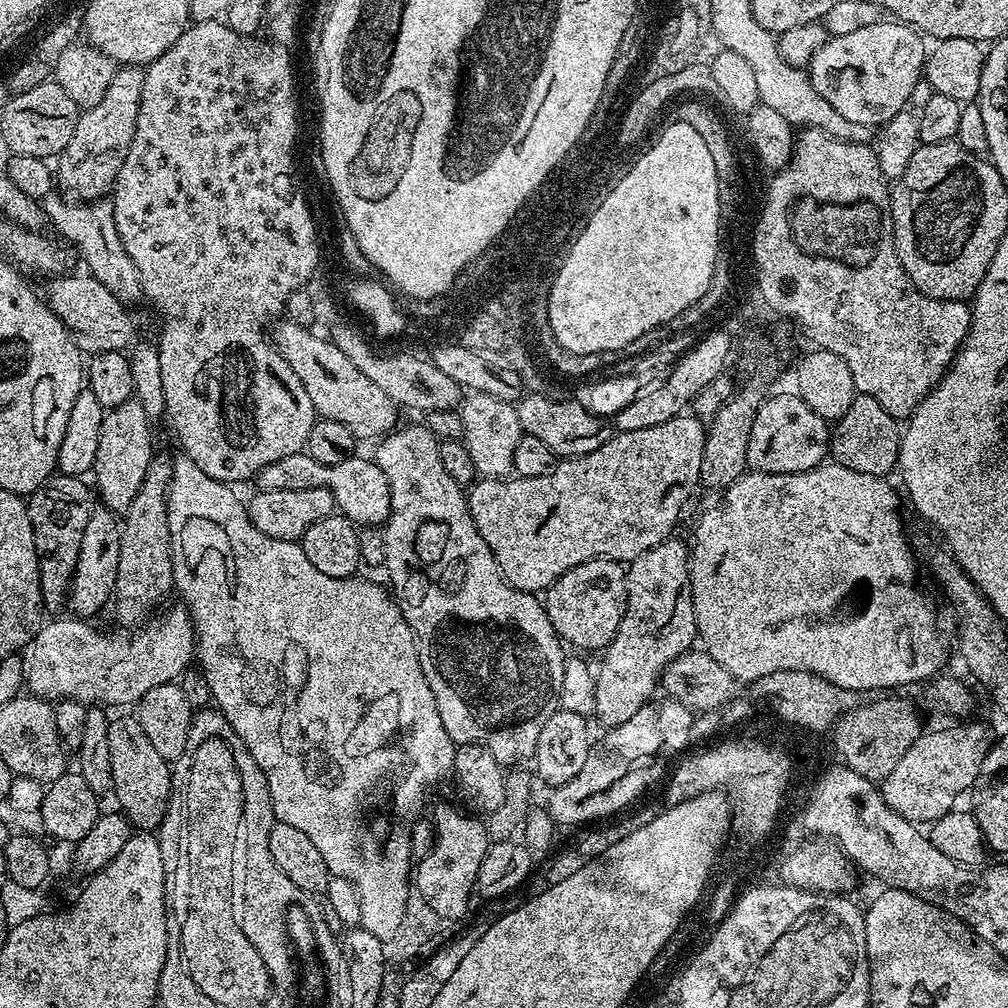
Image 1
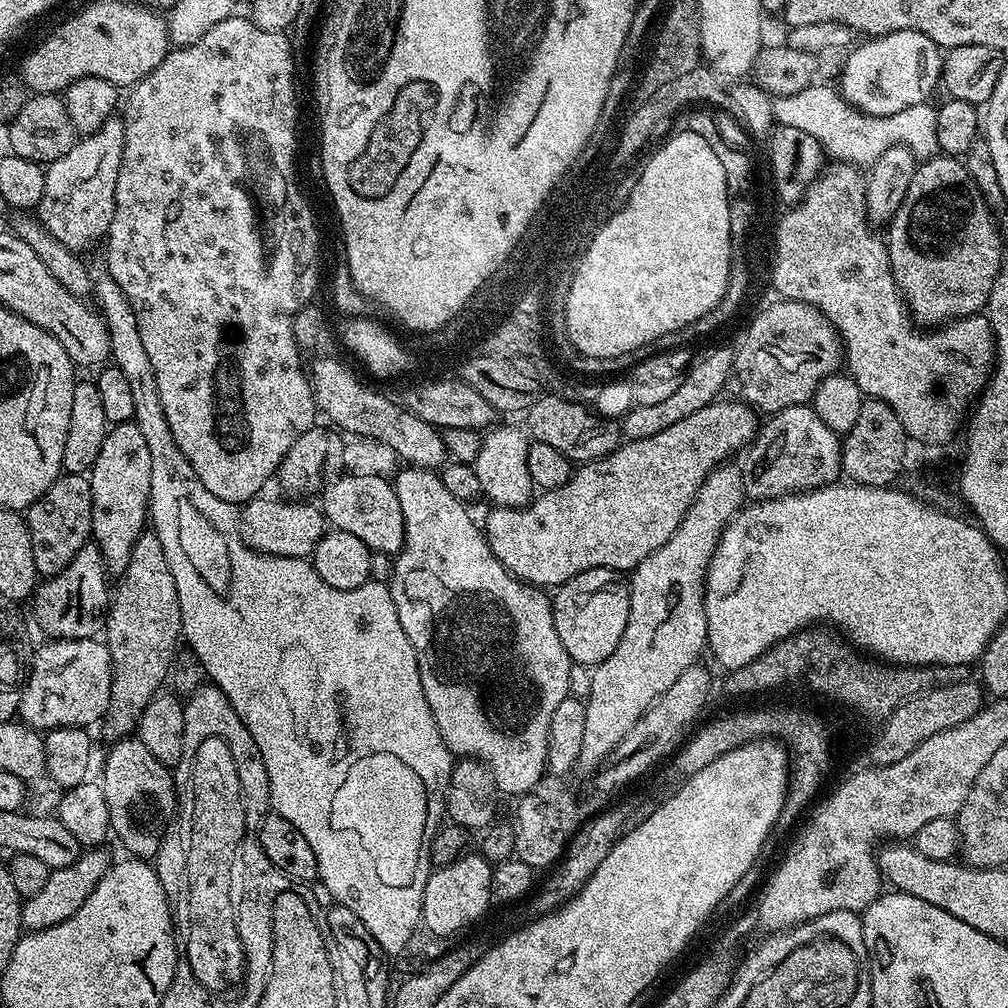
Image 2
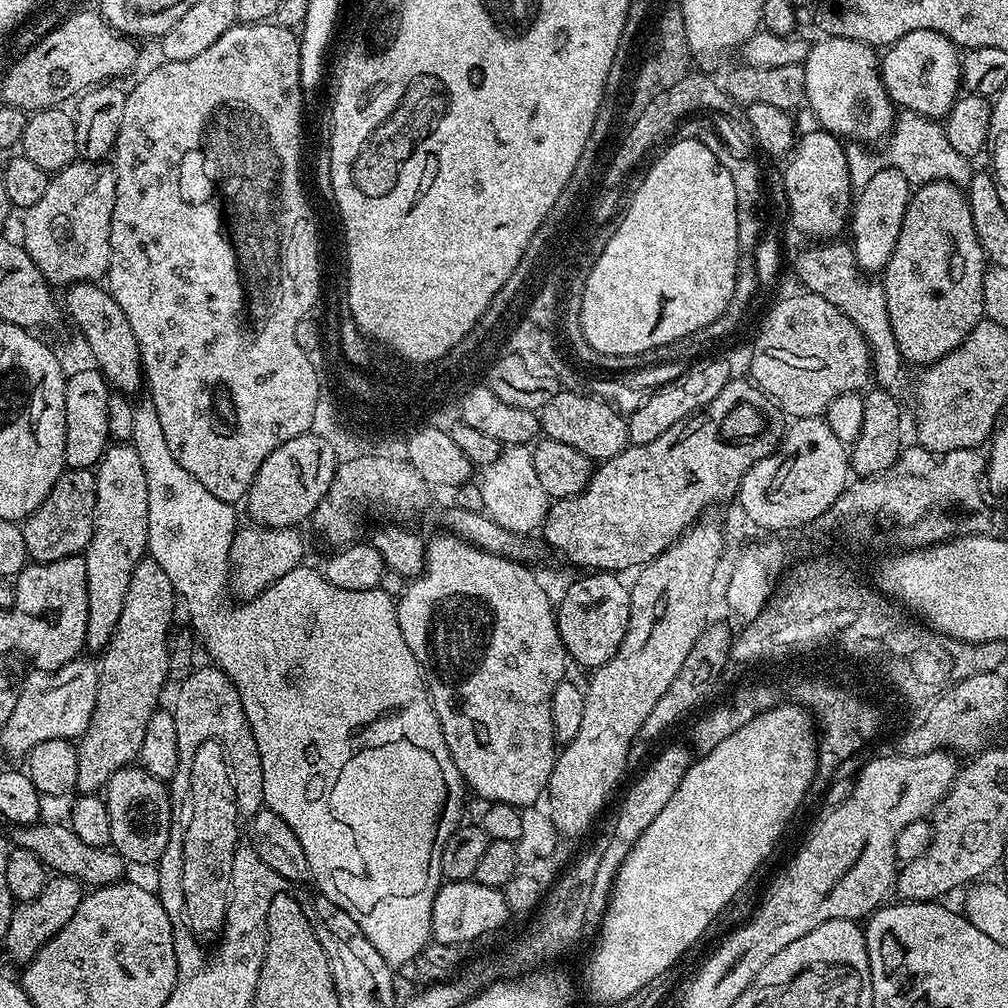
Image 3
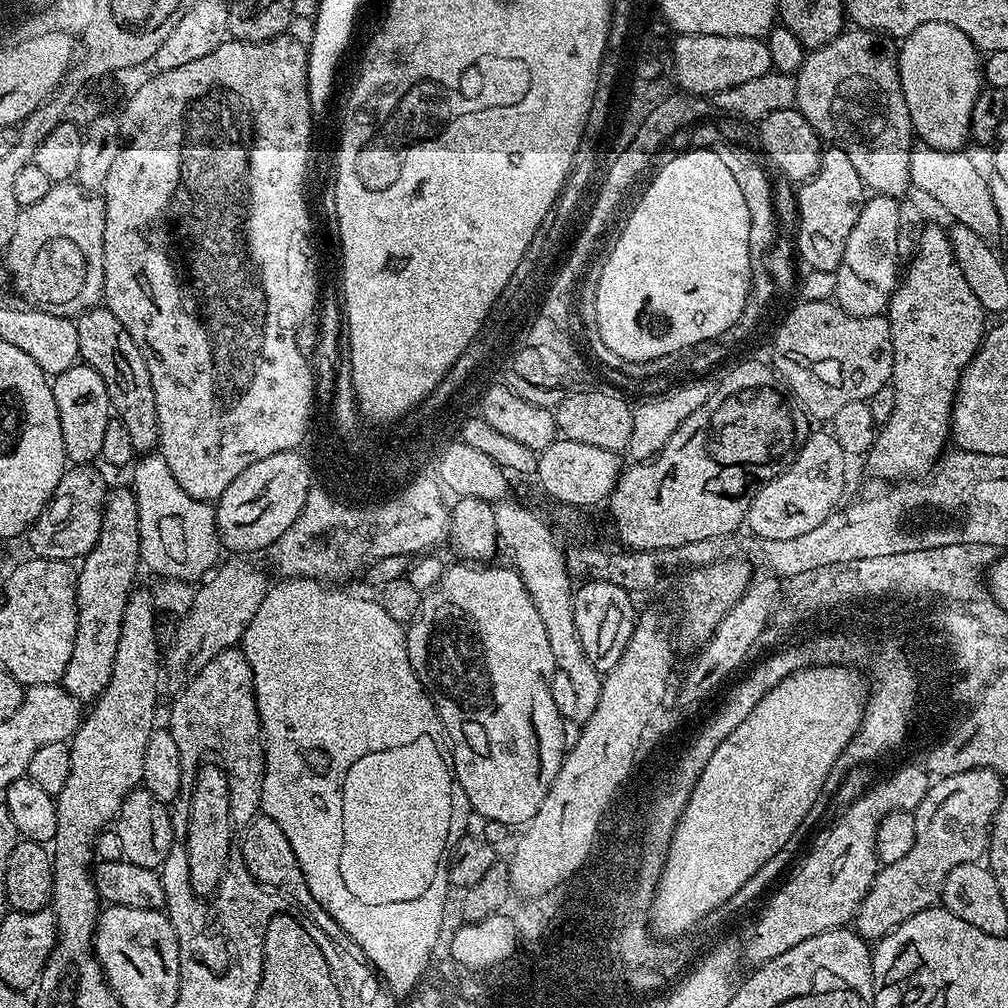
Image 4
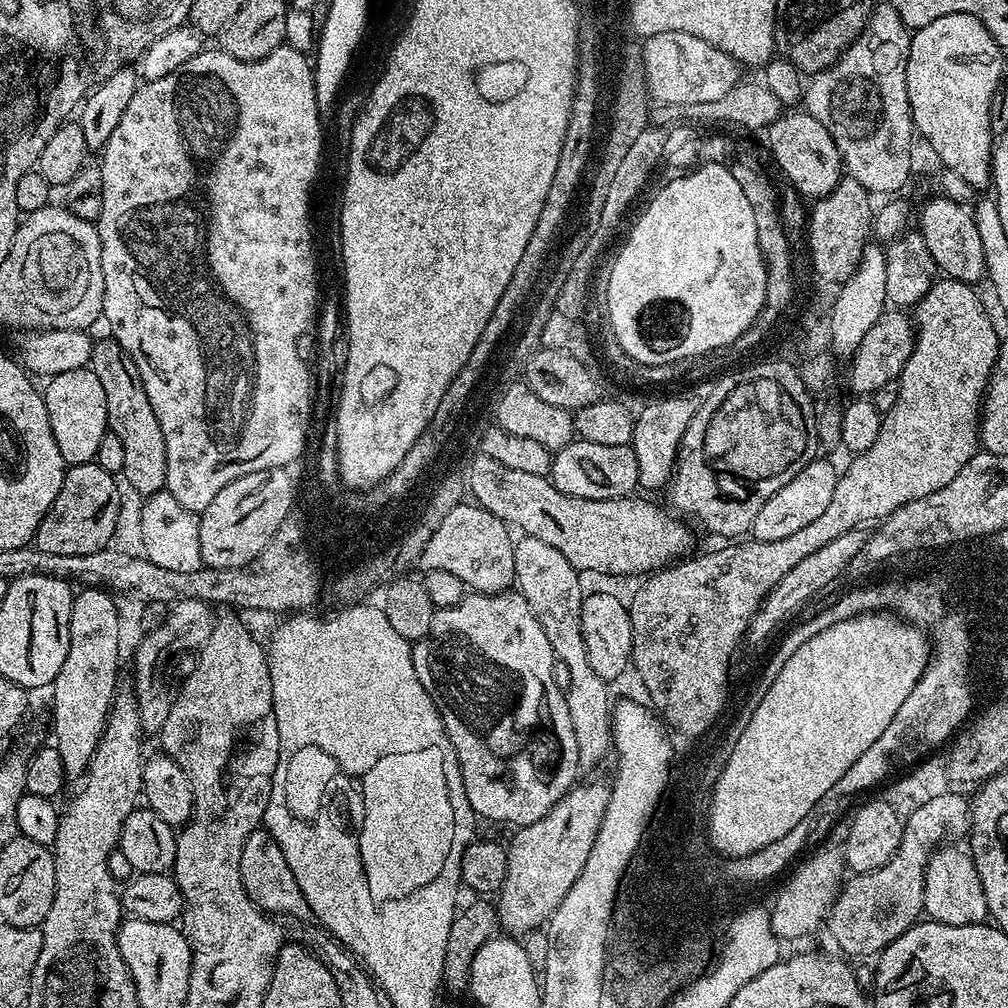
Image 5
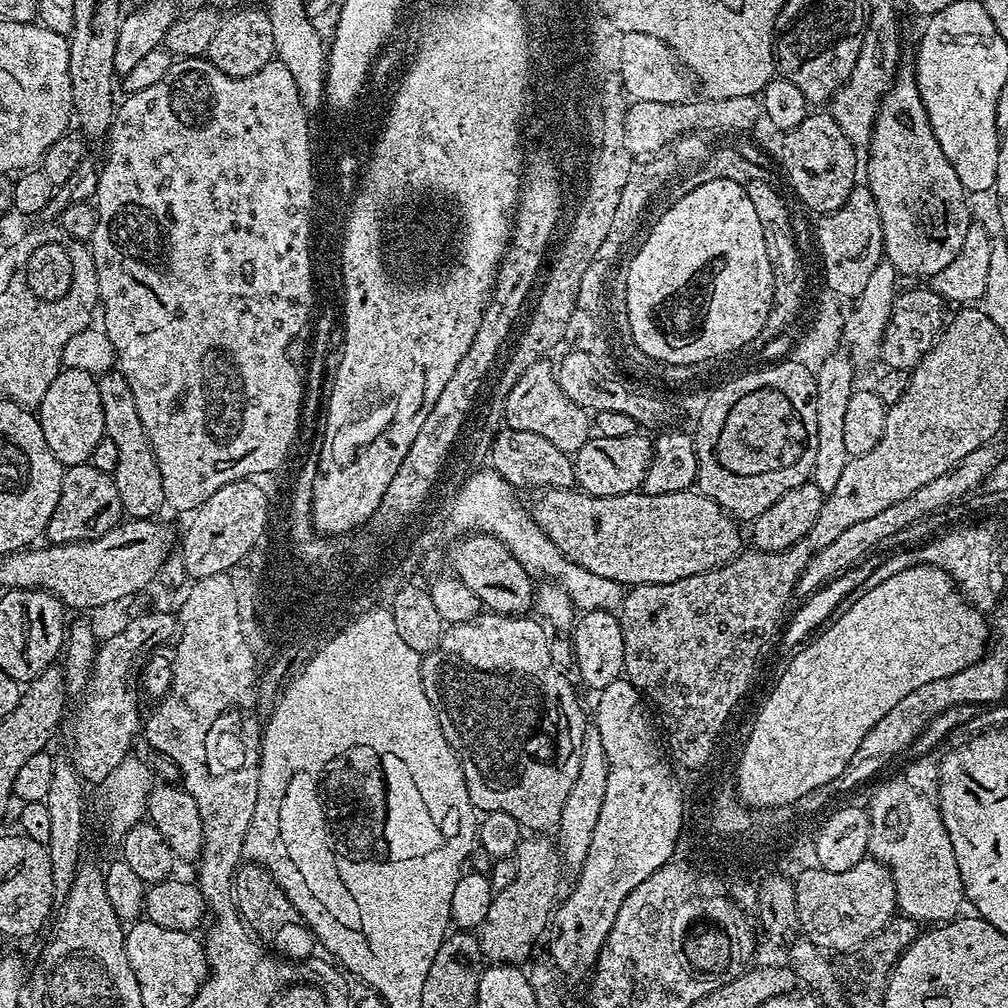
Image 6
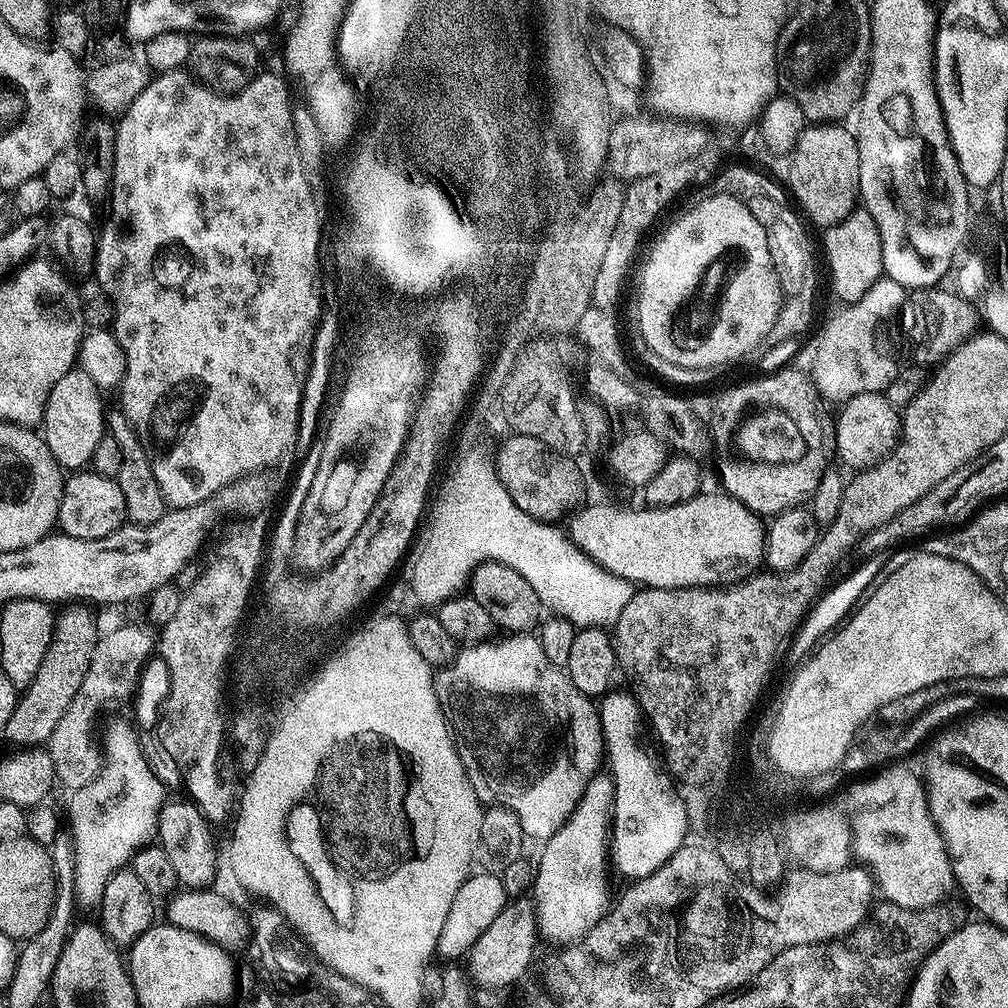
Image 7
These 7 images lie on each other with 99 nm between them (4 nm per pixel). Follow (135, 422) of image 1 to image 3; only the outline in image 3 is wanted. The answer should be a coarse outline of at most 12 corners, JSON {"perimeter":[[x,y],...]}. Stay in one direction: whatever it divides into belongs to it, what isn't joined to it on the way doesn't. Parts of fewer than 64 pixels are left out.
{"perimeter":[[131,442],[96,465],[87,651],[103,653],[148,550],[146,474]]}

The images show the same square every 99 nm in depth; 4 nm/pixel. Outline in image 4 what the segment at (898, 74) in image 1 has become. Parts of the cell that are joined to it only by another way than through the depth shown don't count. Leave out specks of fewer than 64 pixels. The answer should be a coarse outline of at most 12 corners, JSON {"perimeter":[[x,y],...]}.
{"perimeter":[[926,22],[898,48],[912,131],[959,152],[982,56],[958,26]]}

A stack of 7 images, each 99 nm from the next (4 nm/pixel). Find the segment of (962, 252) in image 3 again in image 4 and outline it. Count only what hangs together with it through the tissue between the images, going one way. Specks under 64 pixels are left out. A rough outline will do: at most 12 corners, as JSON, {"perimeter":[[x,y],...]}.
{"perimeter":[[928,226],[886,309],[894,414],[866,463],[904,482],[945,455],[986,331]]}

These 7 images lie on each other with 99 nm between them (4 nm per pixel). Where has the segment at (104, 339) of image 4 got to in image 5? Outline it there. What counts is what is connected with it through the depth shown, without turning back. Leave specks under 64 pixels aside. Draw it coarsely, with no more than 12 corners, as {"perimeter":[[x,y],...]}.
{"perimeter":[[93,343],[108,430],[122,438],[123,483],[165,491],[166,438],[134,358]]}

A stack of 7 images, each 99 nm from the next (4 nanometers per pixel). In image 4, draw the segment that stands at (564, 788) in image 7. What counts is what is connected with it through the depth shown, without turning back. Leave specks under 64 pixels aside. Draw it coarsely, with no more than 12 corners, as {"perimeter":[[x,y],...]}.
{"perimeter":[[445,567],[407,625],[469,809],[527,825],[564,761],[515,568]]}

